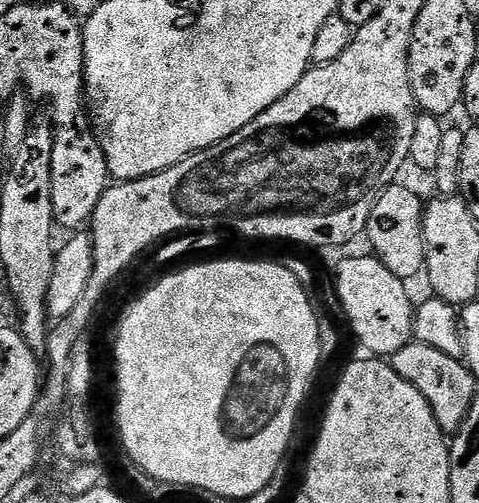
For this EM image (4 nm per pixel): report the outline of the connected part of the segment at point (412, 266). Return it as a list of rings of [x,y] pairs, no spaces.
[[[392,183],[388,185],[386,191],[373,203],[373,211],[369,211],[369,219],[365,222],[365,232],[367,235],[367,245],[370,252],[378,257],[380,263],[389,267],[393,275],[397,275],[404,281],[410,282],[410,277],[415,277],[424,272],[427,263],[427,248],[425,247],[425,235],[423,234],[423,210],[425,201],[422,201],[413,190],[407,185]]]

